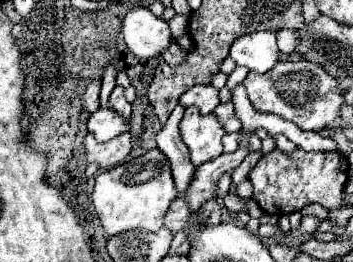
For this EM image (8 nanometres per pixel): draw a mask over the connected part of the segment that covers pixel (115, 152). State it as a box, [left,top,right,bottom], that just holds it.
[85,132,131,170]

